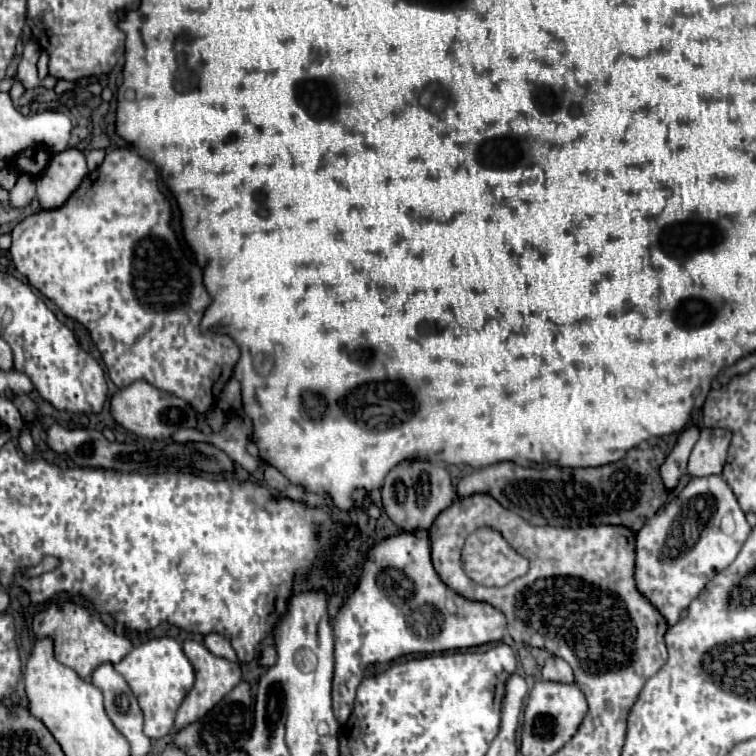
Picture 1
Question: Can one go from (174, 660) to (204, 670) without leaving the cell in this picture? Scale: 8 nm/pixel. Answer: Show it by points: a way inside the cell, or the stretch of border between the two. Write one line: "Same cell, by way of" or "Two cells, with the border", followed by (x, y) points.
Two cells, with the border (175, 730), (174, 722), (177, 711), (195, 682), (194, 667), (183, 651), (182, 641)

